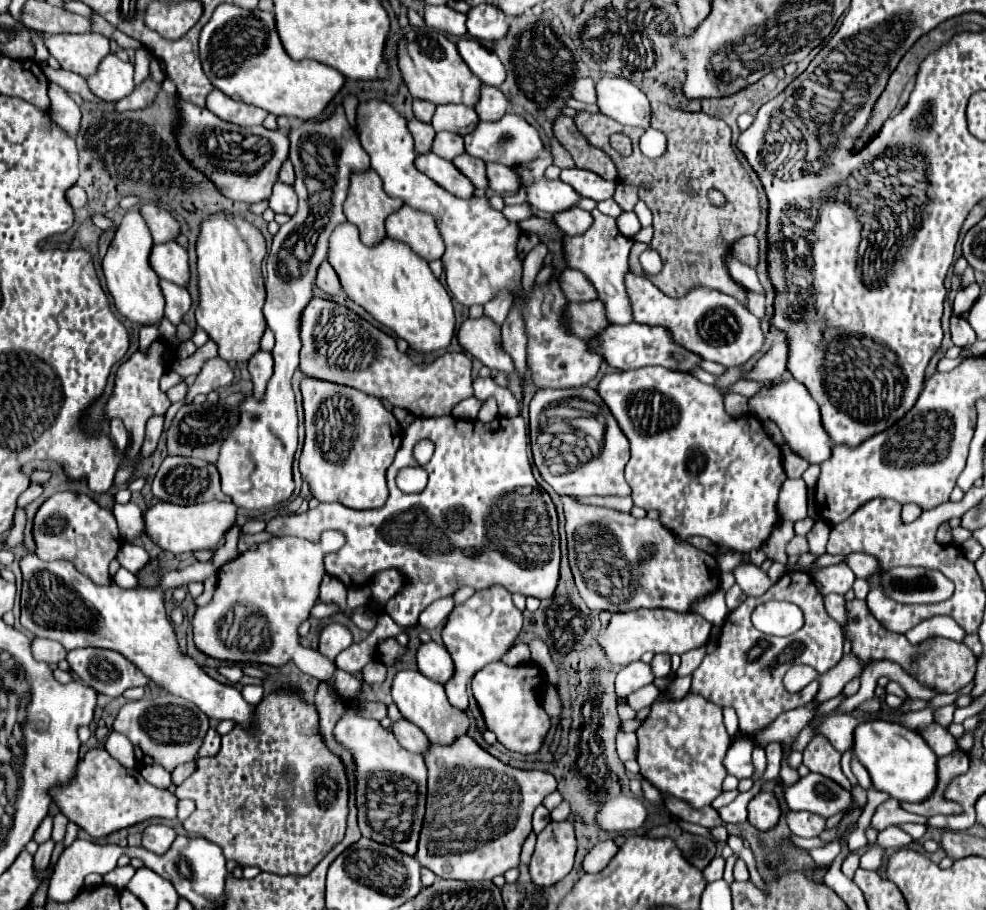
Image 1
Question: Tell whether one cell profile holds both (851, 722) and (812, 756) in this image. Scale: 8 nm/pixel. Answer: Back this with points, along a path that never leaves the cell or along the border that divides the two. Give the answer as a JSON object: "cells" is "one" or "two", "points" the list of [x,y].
{"cells":"two","points":[[816,736],[824,736],[824,738],[828,741],[828,744],[831,744],[832,748],[835,748],[837,751],[839,751],[839,753],[842,754]]}

